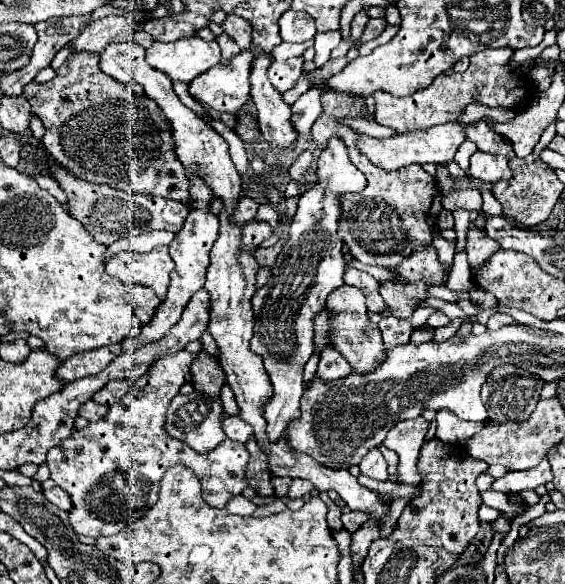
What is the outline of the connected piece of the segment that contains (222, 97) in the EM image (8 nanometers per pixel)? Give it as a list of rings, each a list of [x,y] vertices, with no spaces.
[[[238,53],[230,63],[222,63],[190,83],[190,95],[214,111],[238,113],[250,97],[250,71],[254,55]]]

